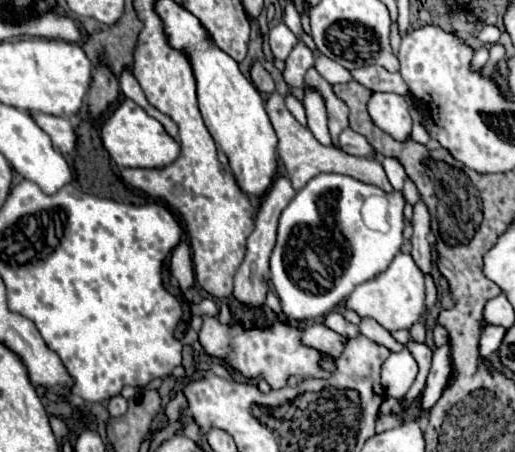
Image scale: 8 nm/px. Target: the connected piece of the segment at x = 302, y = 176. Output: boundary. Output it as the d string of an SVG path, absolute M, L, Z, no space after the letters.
M288 112L288 116L270 116L270 118L290 118L290 120L272 120L272 126L274 126L276 134L278 134L278 154L280 154L280 160L284 162L284 166L288 170L288 176L292 180L294 190L304 188L308 180L312 180L314 176L318 176L322 172L346 174L346 176L352 176L352 178L356 178L360 182L380 186L386 192L392 190L392 186L390 186L390 182L386 178L386 172L384 172L382 164L376 158L366 160L366 158L350 156L350 154L338 150L336 146L324 146L324 144L320 144L306 126L298 124L296 120L292 120L290 112Z

